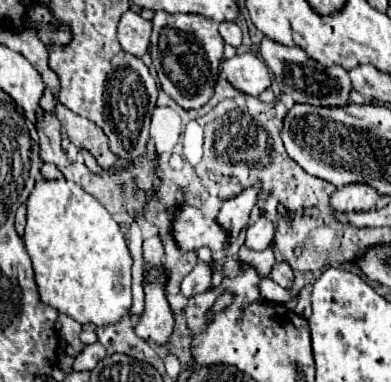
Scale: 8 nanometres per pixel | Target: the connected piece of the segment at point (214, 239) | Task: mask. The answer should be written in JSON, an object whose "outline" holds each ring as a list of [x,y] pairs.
{"outline":[[[183,205],[173,219],[173,237],[181,251],[209,247],[213,253],[223,253],[227,247],[227,231],[217,219],[207,219],[199,209]]]}

